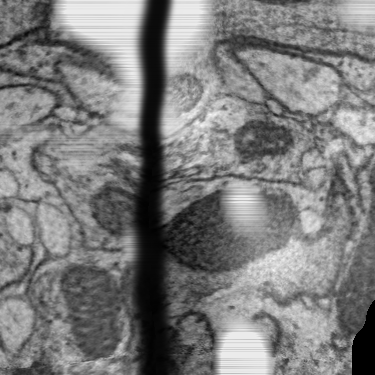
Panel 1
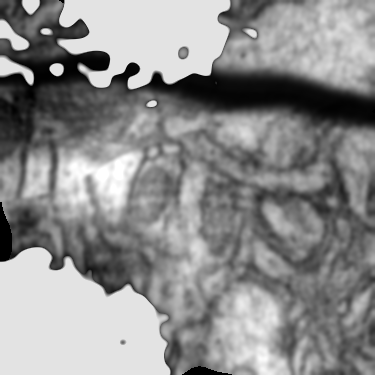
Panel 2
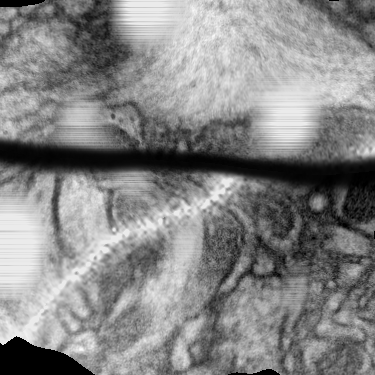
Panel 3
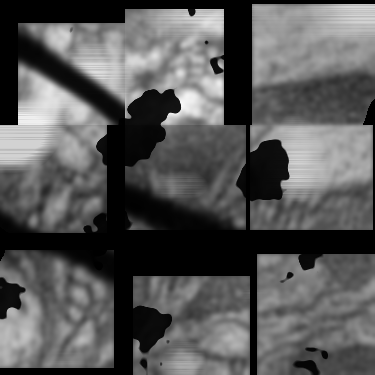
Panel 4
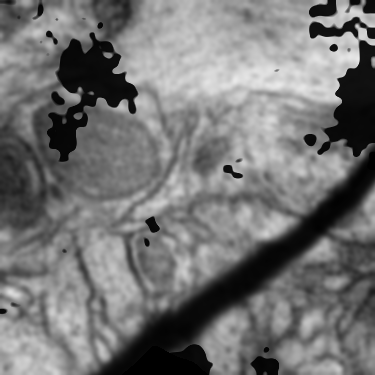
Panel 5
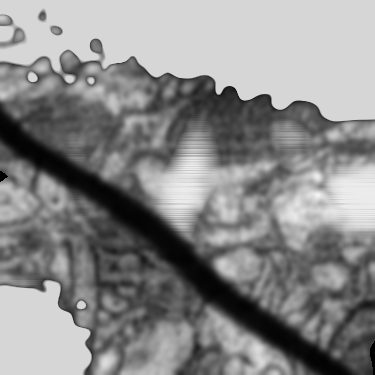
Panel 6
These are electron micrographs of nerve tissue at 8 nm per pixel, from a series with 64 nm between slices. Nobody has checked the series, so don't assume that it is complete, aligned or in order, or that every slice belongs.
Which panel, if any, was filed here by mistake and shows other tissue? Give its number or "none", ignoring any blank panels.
1

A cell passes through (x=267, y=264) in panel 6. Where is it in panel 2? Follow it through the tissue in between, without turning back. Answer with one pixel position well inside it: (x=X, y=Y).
(x=271, y=264)

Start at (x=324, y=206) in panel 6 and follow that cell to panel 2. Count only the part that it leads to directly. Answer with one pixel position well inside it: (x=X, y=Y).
(x=374, y=171)

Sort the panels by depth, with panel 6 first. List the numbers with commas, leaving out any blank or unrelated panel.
6, 2, 4, 3, 5

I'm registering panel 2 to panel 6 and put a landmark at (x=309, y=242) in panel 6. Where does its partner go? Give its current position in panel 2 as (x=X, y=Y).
(x=371, y=199)

